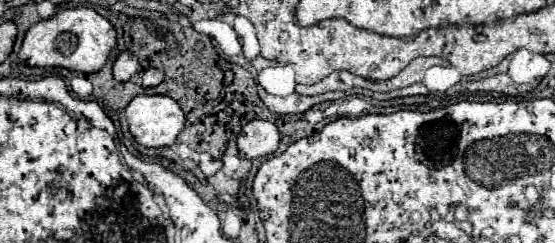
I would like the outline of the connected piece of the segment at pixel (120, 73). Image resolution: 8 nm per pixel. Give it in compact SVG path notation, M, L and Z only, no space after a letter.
M122 52L116 62L114 62L114 80L118 82L128 82L140 72L140 62L132 52Z

